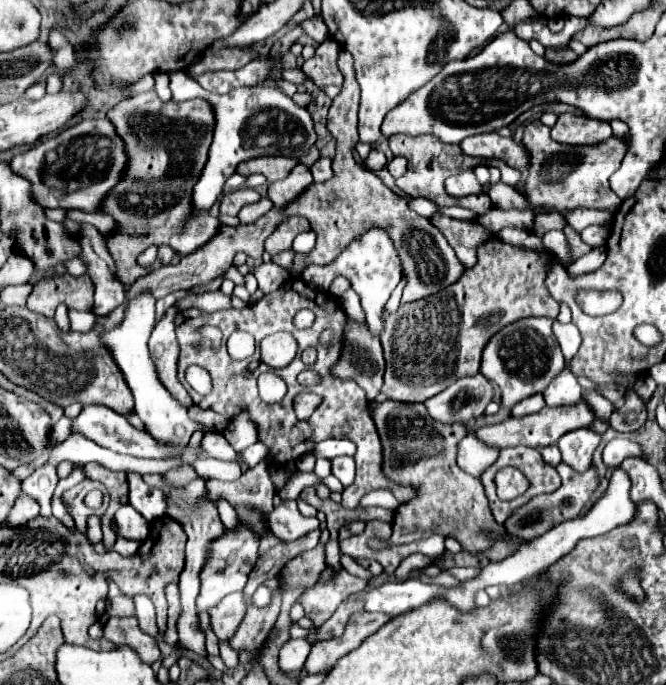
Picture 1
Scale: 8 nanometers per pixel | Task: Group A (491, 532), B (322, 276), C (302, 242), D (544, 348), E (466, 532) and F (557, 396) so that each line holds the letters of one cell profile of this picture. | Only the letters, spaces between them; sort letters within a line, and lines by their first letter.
A E
B
C
D
F

